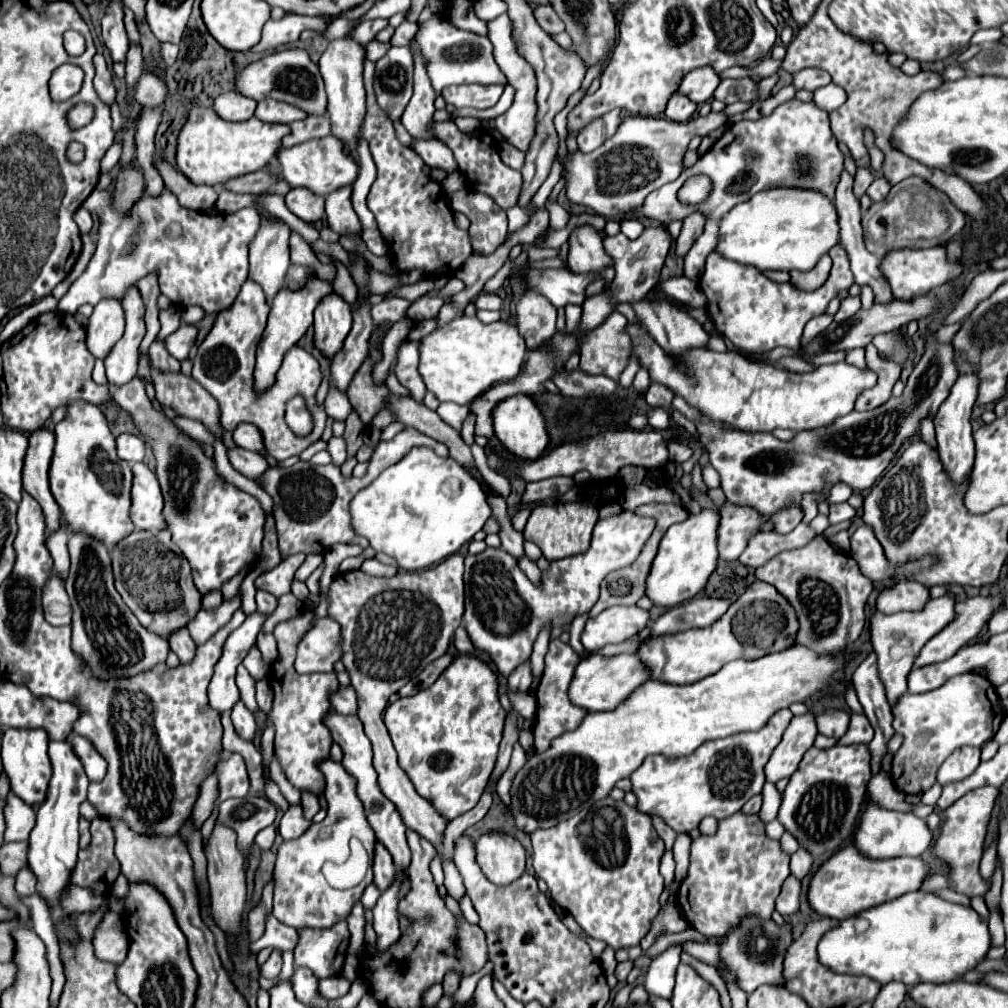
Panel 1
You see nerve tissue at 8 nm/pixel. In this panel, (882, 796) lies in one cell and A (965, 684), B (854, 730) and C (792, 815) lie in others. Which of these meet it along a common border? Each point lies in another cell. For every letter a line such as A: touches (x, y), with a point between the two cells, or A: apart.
A: touches (896, 787)
B: apart
C: touches (867, 783)

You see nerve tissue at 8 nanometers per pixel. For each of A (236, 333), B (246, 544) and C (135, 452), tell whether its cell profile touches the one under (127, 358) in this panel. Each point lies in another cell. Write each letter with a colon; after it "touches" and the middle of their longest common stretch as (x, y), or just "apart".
A: apart
B: touches (122, 385)
C: apart

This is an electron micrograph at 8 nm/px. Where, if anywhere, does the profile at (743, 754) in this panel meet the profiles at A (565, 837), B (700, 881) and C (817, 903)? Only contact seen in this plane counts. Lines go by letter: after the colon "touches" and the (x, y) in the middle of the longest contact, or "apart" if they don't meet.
A: touches (642, 811)
B: touches (730, 815)
C: apart

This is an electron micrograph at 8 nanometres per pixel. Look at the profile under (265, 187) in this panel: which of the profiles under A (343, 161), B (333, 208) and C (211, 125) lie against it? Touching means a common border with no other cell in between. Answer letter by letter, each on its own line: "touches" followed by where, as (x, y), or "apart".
A: touches (286, 182)
B: apart
C: touches (241, 175)

